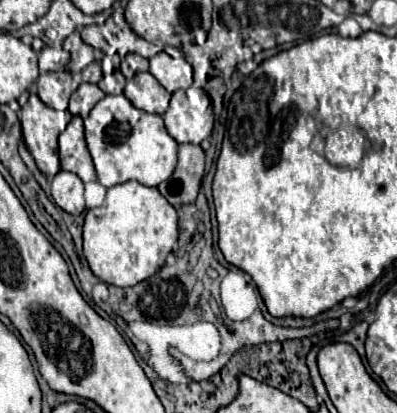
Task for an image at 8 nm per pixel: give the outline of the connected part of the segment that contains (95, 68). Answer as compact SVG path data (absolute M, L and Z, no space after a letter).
M93 61L93 63L89 63L89 65L81 71L81 75L83 75L83 81L99 83L99 79L101 79L101 65L99 65L97 61Z

